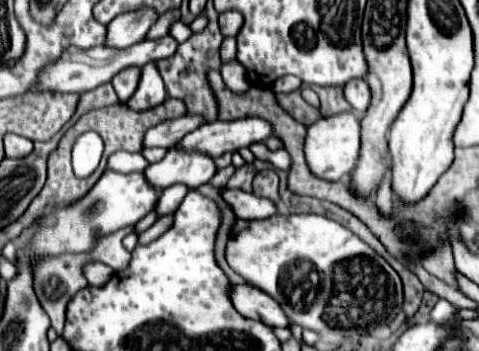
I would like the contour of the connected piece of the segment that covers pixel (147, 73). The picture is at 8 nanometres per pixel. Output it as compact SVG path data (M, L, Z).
M148 62L146 66L142 66L142 78L140 78L138 90L126 104L132 110L148 110L162 104L164 100L166 100L166 88L160 78L158 66L156 62Z

